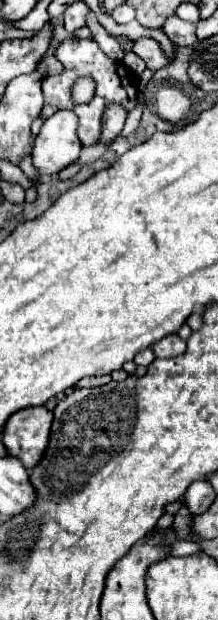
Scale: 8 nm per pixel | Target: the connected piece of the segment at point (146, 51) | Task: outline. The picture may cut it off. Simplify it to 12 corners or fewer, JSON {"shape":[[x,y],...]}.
{"shape":[[156,39],[134,41],[132,51],[150,71],[164,69],[172,59]]}

